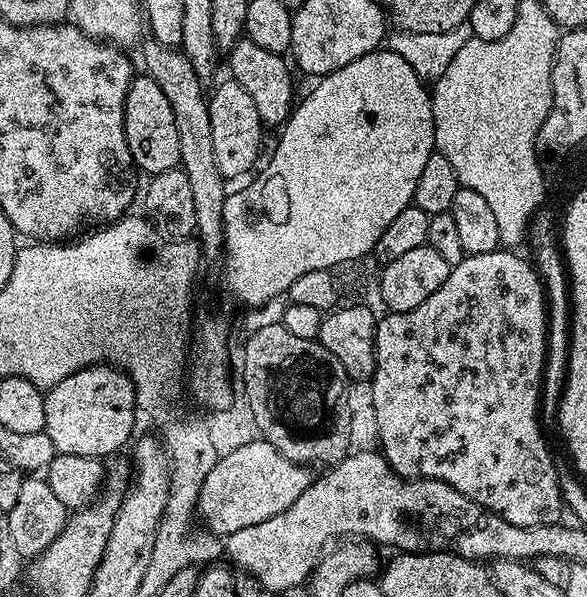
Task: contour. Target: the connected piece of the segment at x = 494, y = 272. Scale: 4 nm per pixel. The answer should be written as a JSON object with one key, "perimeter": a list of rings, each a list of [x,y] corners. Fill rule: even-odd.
{"perimeter":[[[498,251],[492,255],[466,255],[458,265],[450,268],[447,279],[435,295],[409,313],[386,312],[377,323],[377,372],[375,386],[381,393],[373,397],[373,417],[377,420],[379,446],[390,467],[401,477],[430,477],[451,483],[455,491],[463,491],[467,499],[475,499],[483,507],[495,511],[515,527],[556,525],[562,520],[563,502],[553,453],[545,446],[541,425],[537,422],[537,405],[543,401],[543,374],[547,360],[547,298],[536,269],[524,256],[516,257],[513,251]]]}

